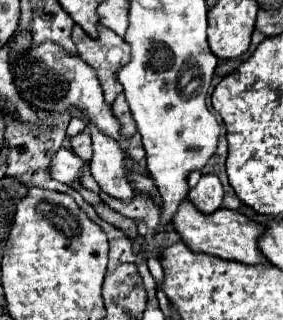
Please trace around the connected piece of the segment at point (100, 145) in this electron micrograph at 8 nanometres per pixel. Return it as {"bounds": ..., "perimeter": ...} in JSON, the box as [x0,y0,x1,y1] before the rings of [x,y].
{"bounds":[88,124,134,202],"perimeter":[[[88,124],[88,130],[92,136],[92,148],[94,148],[94,158],[90,162],[90,172],[94,180],[98,182],[100,190],[106,192],[108,196],[118,198],[122,202],[130,202],[134,196],[134,190],[126,180],[124,152],[112,138],[104,136],[92,124]]]}

